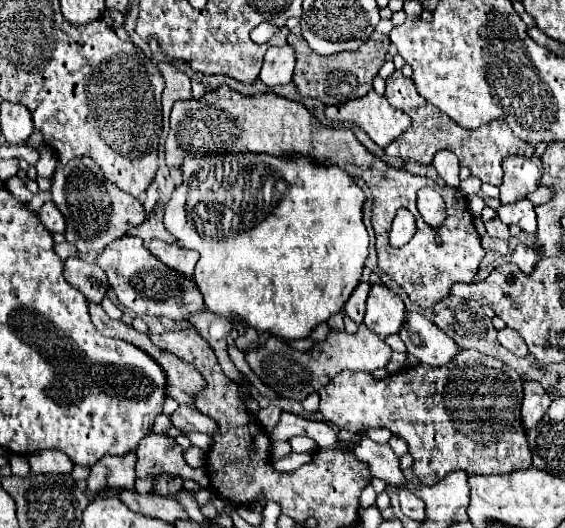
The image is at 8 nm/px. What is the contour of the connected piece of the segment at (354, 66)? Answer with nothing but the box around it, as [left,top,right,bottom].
[288,32,390,104]

